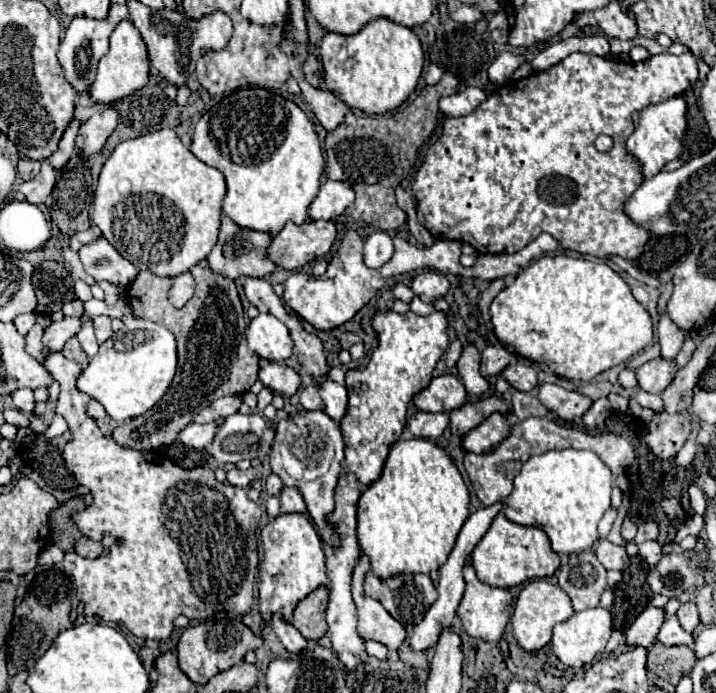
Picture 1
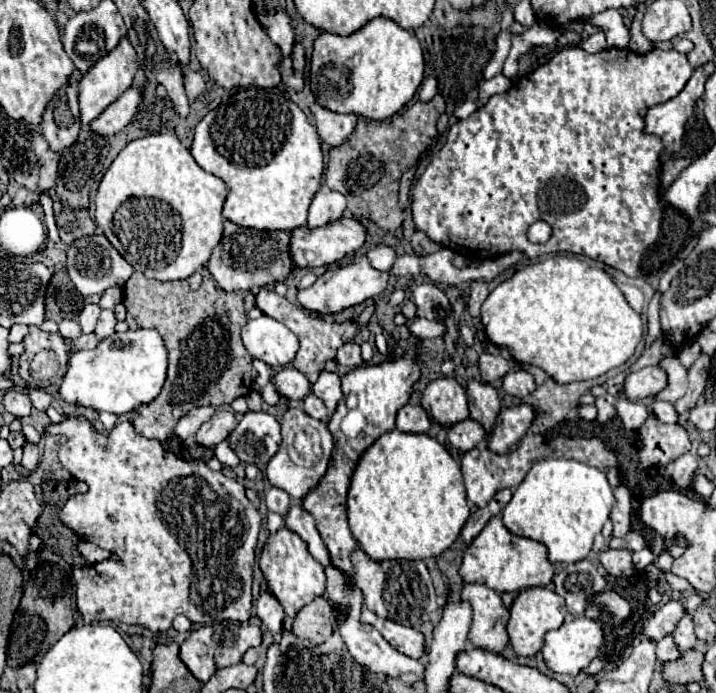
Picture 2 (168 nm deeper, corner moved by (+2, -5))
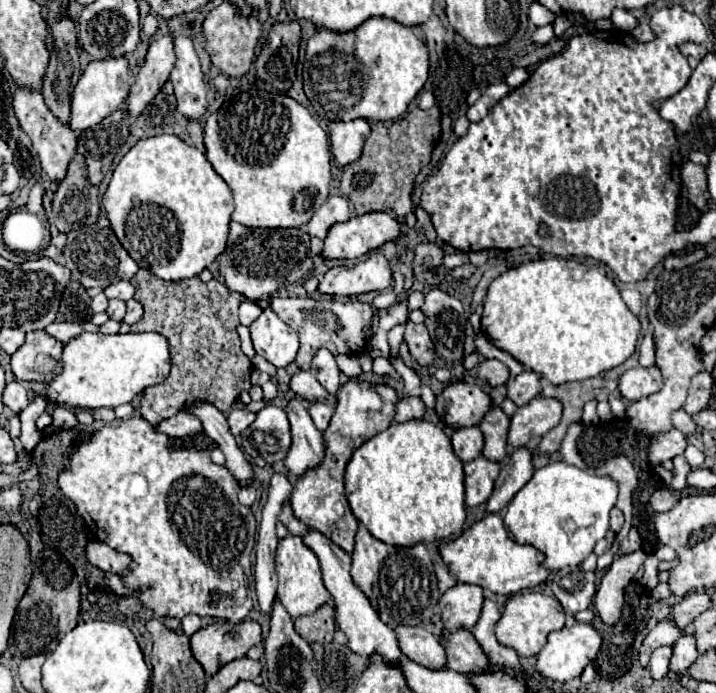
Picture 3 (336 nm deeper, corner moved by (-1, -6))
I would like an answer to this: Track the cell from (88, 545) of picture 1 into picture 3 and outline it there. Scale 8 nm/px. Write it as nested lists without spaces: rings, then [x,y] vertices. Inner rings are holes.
[[[96,540],[88,542],[86,556],[88,556],[88,562],[94,564],[94,566],[98,566],[102,572],[122,574],[132,564],[132,558],[128,554],[112,550],[106,542],[96,542]]]

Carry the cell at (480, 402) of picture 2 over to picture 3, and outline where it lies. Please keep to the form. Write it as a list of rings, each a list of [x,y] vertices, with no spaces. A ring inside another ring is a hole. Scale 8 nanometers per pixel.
[[[492,406],[492,410],[478,424],[478,428],[484,434],[482,456],[490,462],[502,462],[508,456],[508,426],[510,418],[498,406]]]

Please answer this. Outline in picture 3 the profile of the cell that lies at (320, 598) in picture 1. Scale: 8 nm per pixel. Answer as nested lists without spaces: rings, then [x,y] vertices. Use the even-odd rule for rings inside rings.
[[[322,604],[314,614],[296,618],[294,626],[296,626],[296,632],[304,640],[328,644],[328,642],[332,642],[332,636],[334,636],[334,630],[336,630],[334,608],[330,608],[328,604]]]

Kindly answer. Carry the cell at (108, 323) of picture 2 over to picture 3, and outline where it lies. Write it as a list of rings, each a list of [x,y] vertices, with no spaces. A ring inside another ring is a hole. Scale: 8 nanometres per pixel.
[[[110,300],[108,306],[108,316],[114,320],[122,320],[126,314],[126,302],[124,300]]]

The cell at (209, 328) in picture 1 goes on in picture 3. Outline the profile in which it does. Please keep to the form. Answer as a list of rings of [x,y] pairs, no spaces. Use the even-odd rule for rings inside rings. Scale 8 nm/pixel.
[[[140,268],[140,272],[132,278],[132,284],[136,286],[134,298],[144,306],[142,324],[134,324],[132,332],[160,332],[166,336],[172,356],[172,370],[168,378],[164,378],[158,388],[150,386],[142,394],[142,418],[150,424],[158,424],[178,414],[186,402],[196,398],[216,404],[222,412],[228,410],[236,396],[250,388],[252,372],[252,362],[240,350],[240,338],[236,334],[236,326],[240,324],[240,298],[234,298],[236,294],[232,294],[216,278],[202,282],[194,276],[180,282],[166,282],[144,268]],[[220,318],[224,318],[224,322]]]

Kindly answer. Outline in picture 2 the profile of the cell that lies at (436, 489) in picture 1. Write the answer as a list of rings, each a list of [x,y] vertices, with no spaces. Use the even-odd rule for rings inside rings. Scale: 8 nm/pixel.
[[[393,429],[359,459],[347,515],[353,539],[373,561],[435,559],[455,543],[469,517],[461,467],[437,439]]]

